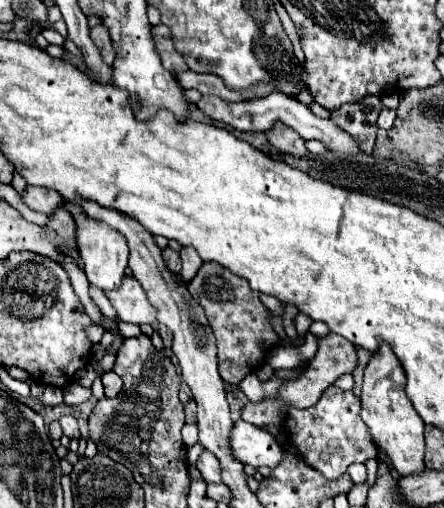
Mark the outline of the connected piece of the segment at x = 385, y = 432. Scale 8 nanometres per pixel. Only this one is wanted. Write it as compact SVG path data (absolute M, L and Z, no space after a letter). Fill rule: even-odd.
M380 342L378 350L372 352L366 368L364 368L364 384L362 384L362 420L366 422L370 436L378 446L382 446L398 470L400 476L410 476L414 472L424 472L422 464L424 456L424 424L410 398L404 392L406 376L404 368L398 364L392 348L386 342Z

